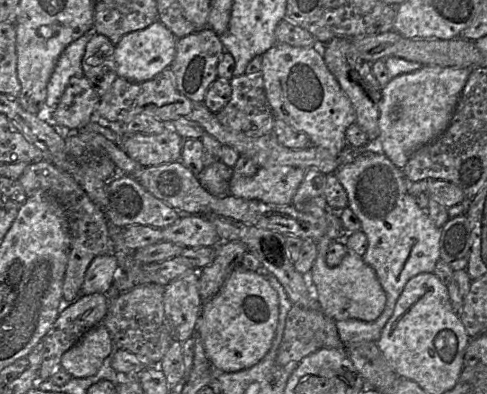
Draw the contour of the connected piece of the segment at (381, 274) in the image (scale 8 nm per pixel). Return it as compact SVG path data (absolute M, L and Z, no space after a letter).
M362 152L351 163L340 166L331 174L345 186L348 208L360 220L362 232L369 242L363 260L375 271L387 298L385 309L375 322L354 319L339 321L336 323L338 335L344 344L355 341L377 342L408 281L419 274L434 273L440 260L441 229L419 207L416 198L408 193L409 181L403 170L383 153Z

